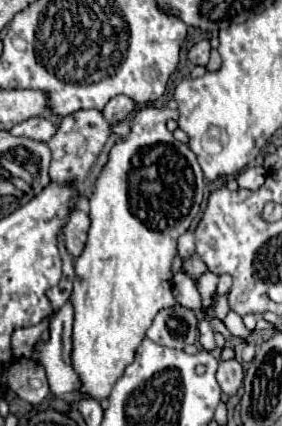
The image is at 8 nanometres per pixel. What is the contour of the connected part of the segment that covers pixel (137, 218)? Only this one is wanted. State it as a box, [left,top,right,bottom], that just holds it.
[71,105,205,401]

